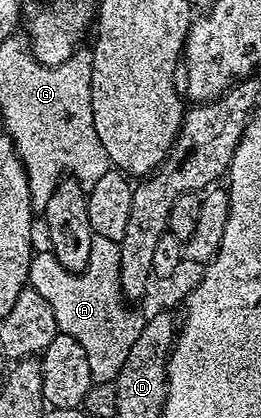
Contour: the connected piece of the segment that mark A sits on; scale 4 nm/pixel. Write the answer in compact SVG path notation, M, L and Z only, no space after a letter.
M100 236L94 237L92 256L83 272L65 270L50 250L44 250L32 255L27 275L29 286L37 290L37 294L49 302L49 306L53 306L60 332L81 342L81 350L85 350L85 358L89 358L91 379L97 384L115 381L145 323L145 316L127 309L129 304L119 284L120 278L119 241Z

